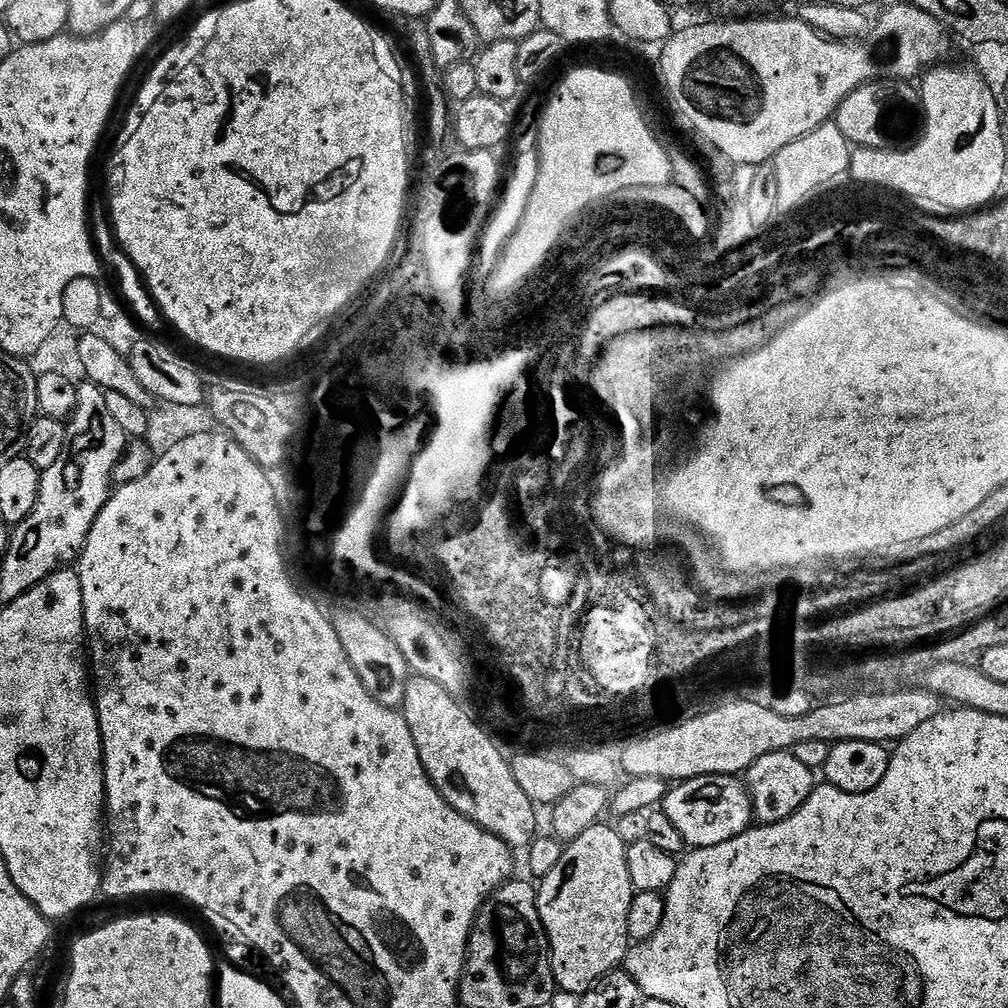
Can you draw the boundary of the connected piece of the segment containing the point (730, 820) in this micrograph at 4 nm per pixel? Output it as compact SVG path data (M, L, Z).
M695 776L692 780L685 780L669 787L664 795L662 810L678 834L682 834L685 845L689 849L709 848L718 846L722 842L730 842L738 838L743 832L748 831L754 824L754 813L752 811L752 794L748 791L747 783L735 776Z

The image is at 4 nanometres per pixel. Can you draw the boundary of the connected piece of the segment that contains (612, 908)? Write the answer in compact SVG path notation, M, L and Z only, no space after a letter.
M601 822L595 824L584 831L577 840L571 841L565 847L562 854L562 862L558 862L558 866L554 866L554 870L550 870L550 874L546 874L546 878L539 881L538 891L536 893L536 905L538 906L538 914L542 918L542 926L548 935L548 945L552 951L552 973L556 979L556 987L559 991L574 992L577 994L590 992L603 976L609 976L610 973L617 971L624 963L624 958L627 956L630 947L630 941L628 939L628 915L630 914L630 902L634 895L632 883L630 882L630 870L626 866L627 849L628 845L622 842L622 838L618 838L616 829L611 823Z

